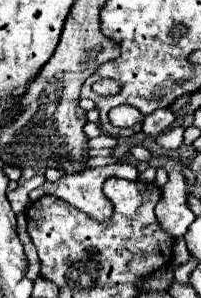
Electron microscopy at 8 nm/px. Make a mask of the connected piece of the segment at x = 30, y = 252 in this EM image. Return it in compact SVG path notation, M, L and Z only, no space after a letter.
M20 212L18 214L18 236L24 244L24 254L26 254L26 260L28 260L28 278L30 280L36 280L38 274L40 274L40 260L38 260L38 254L36 254L36 248L32 246L32 240L26 232L26 214Z

